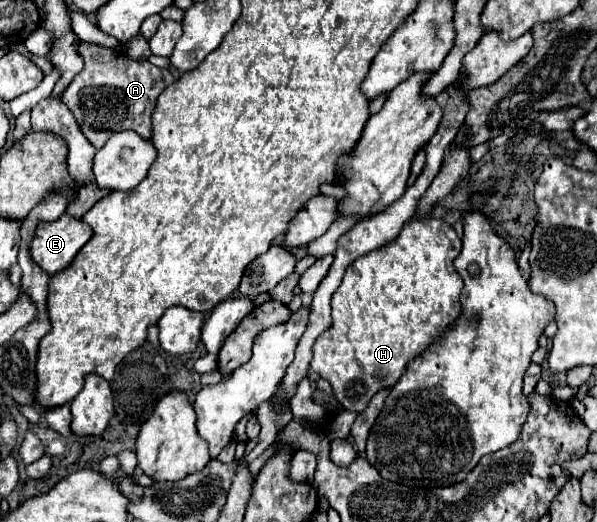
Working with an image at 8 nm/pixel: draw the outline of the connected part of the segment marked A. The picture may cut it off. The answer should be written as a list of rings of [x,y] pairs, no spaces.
[[[81,41],[77,49],[83,57],[83,71],[73,77],[69,89],[61,95],[61,101],[73,111],[83,135],[95,149],[101,149],[105,141],[121,131],[131,129],[141,137],[151,139],[151,115],[157,107],[157,97],[165,87],[175,83],[175,77],[167,69],[159,69],[149,61],[133,61],[125,53]]]

